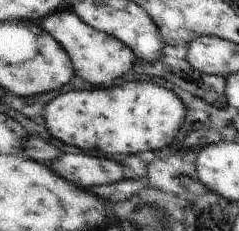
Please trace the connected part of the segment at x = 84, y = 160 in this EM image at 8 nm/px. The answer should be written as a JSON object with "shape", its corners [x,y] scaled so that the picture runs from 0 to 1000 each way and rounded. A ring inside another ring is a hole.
{"shape":[[[264,667],[226,710],[226,745],[326,797],[339,818],[515,784],[552,762],[548,732],[452,684],[368,667]]]}

